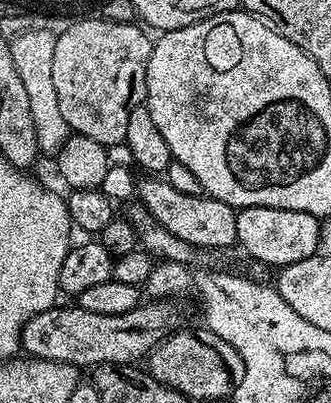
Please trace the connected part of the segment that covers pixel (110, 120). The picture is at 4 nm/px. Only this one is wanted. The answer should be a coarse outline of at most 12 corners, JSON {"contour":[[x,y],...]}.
{"contour":[[85,18],[57,34],[51,80],[72,133],[124,143],[153,42]]}

